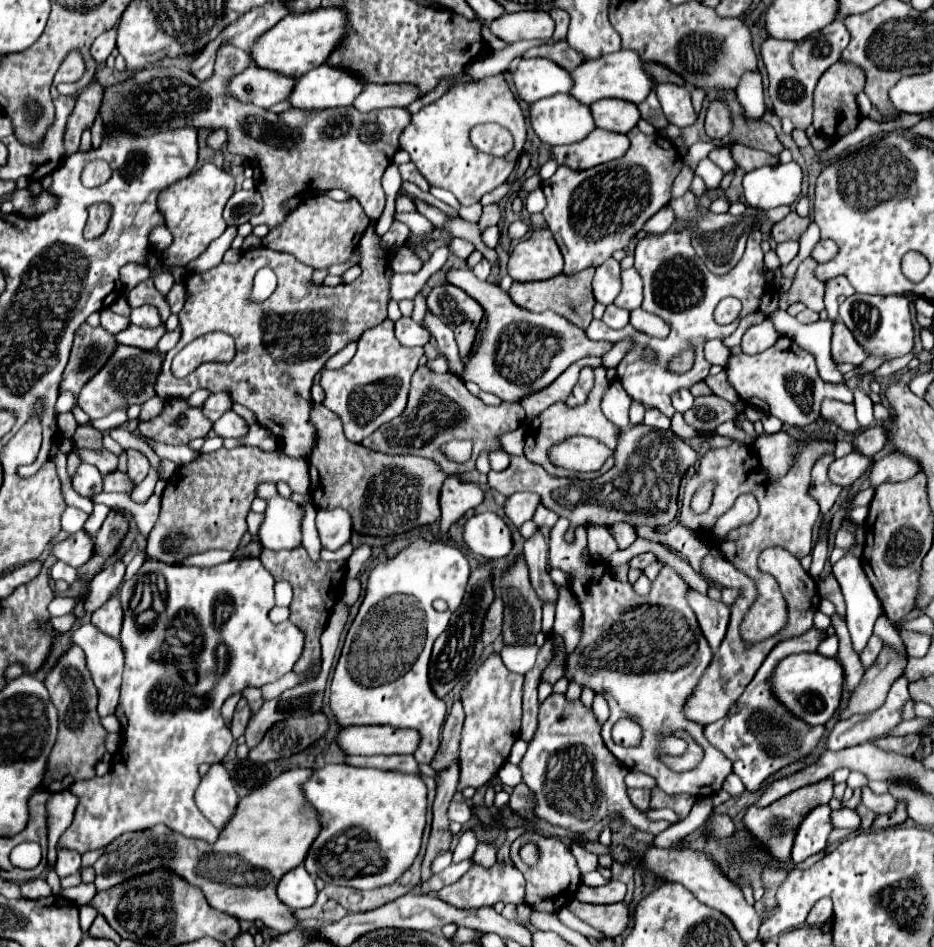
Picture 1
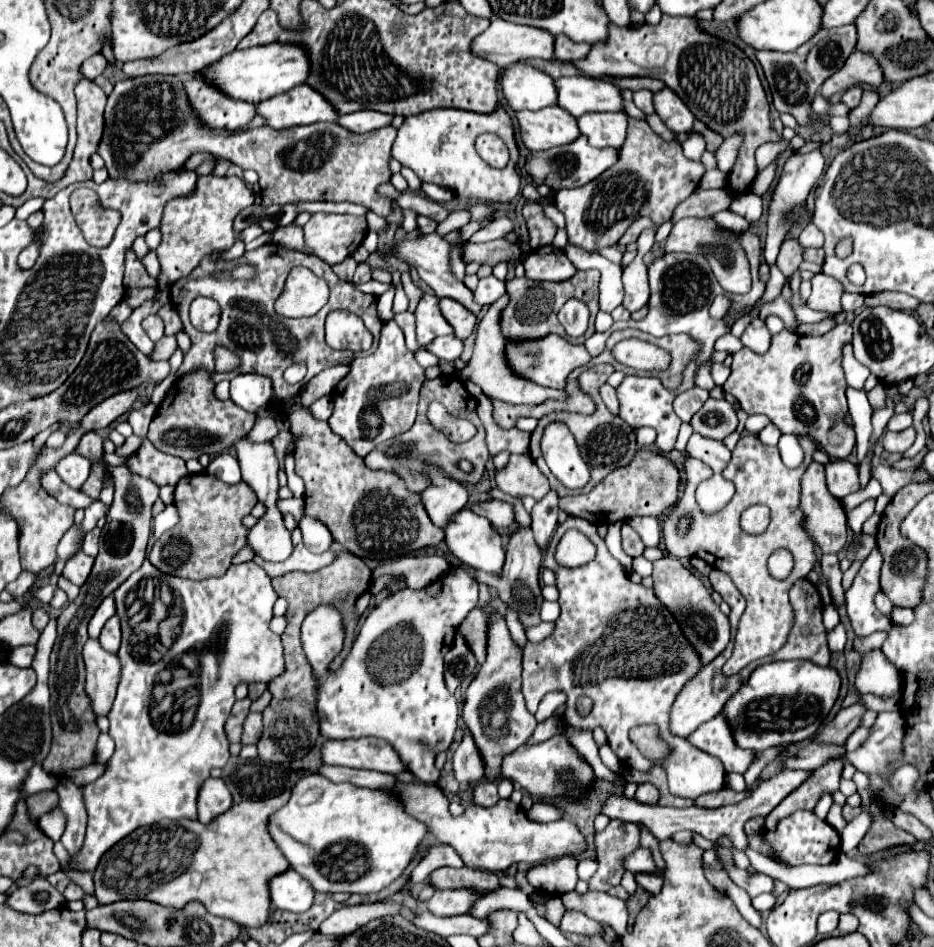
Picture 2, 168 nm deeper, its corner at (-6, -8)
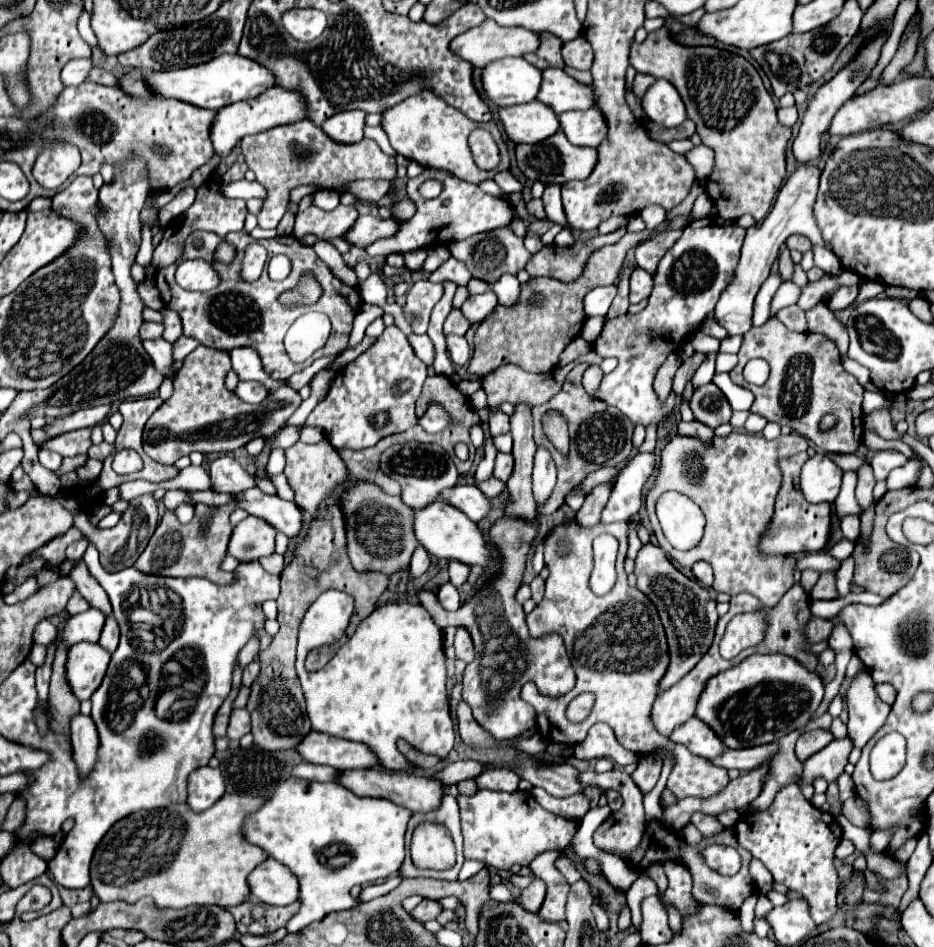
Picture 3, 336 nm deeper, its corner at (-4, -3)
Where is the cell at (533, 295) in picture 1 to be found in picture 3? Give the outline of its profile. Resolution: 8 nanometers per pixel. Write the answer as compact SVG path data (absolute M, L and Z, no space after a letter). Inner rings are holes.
M647 231L643 233L625 233L625 237L615 243L599 249L595 255L591 255L587 263L587 271L575 281L575 283L559 283L555 279L533 279L531 283L523 285L519 303L515 307L503 307L497 305L495 315L487 319L487 323L477 327L475 333L475 355L467 367L467 373L477 379L483 377L501 365L513 363L529 373L547 373L551 371L561 351L575 339L581 331L581 325L585 321L583 313L583 297L599 287L599 285L613 285L619 277L619 271L623 267L627 249L635 247L641 239L647 237Z

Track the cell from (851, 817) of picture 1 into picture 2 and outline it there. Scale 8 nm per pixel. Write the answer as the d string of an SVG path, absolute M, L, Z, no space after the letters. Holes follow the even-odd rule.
M837 804L831 806L831 810L829 810L829 814L827 814L827 822L829 822L837 832L841 832L841 830L847 826L847 820L843 818L841 806L837 806Z

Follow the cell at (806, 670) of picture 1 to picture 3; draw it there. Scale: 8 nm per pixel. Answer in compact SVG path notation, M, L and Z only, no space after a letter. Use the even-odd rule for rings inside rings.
M751 655L743 659L739 665L729 667L727 671L721 671L707 679L695 707L695 717L709 725L715 731L715 735L719 735L725 747L747 749L755 745L775 743L783 735L805 727L815 709L819 707L821 699L823 699L821 679L815 673L807 671L801 663L795 663L795 659L787 655Z

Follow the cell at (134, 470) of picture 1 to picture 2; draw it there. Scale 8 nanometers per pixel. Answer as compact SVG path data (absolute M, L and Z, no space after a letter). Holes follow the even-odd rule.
M113 466L113 478L115 478L115 500L113 506L107 514L107 524L103 526L103 534L101 534L101 544L99 544L99 554L95 558L93 570L87 578L87 582L81 586L79 596L63 608L61 616L57 618L57 640L51 652L51 668L49 668L49 688L51 688L51 720L53 720L53 744L51 744L51 752L47 756L47 760L43 762L43 770L51 776L57 776L59 780L65 778L61 774L69 772L69 770L77 770L83 766L89 766L95 762L97 758L97 738L101 734L101 730L97 728L97 720L95 720L95 712L91 708L91 700L85 692L85 664L83 664L83 644L89 638L87 634L87 624L93 616L93 612L97 610L97 606L101 604L101 600L105 596L109 596L111 592L115 592L145 560L145 548L151 536L151 506L153 502L159 498L159 488L153 480L139 476L135 472L131 472L127 466Z

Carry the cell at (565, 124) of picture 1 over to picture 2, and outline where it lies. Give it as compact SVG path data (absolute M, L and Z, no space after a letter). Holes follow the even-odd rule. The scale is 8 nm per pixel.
M549 106L537 112L521 110L517 112L517 120L521 138L531 152L571 144L581 136L577 118L559 106Z

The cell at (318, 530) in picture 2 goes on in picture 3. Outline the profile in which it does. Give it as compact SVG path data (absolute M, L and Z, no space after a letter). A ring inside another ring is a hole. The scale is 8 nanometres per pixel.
M257 487L245 489L241 493L215 493L213 491L189 491L191 498L197 503L207 505L229 505L235 503L239 509L247 511L249 515L261 517L267 523L271 523L277 531L285 533L287 537L299 535L303 521L301 521L301 509L293 501L283 501L277 495L267 495Z

